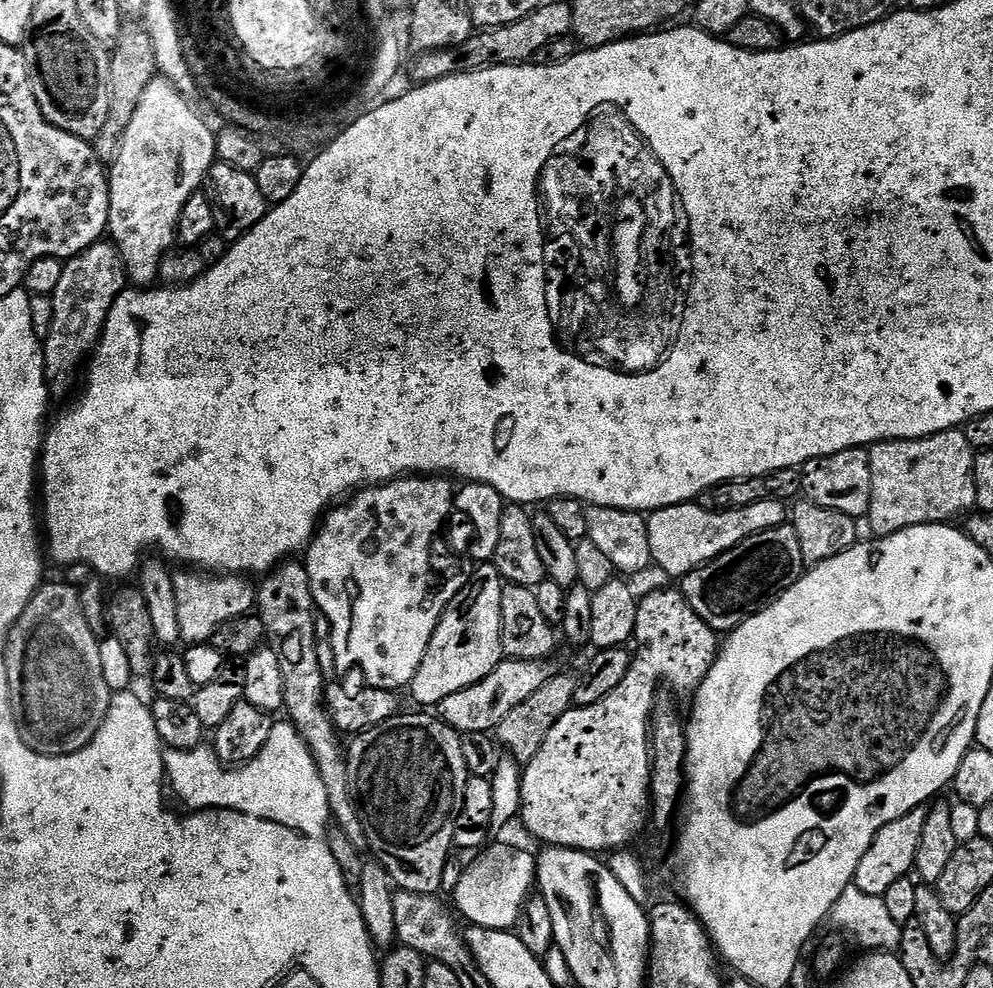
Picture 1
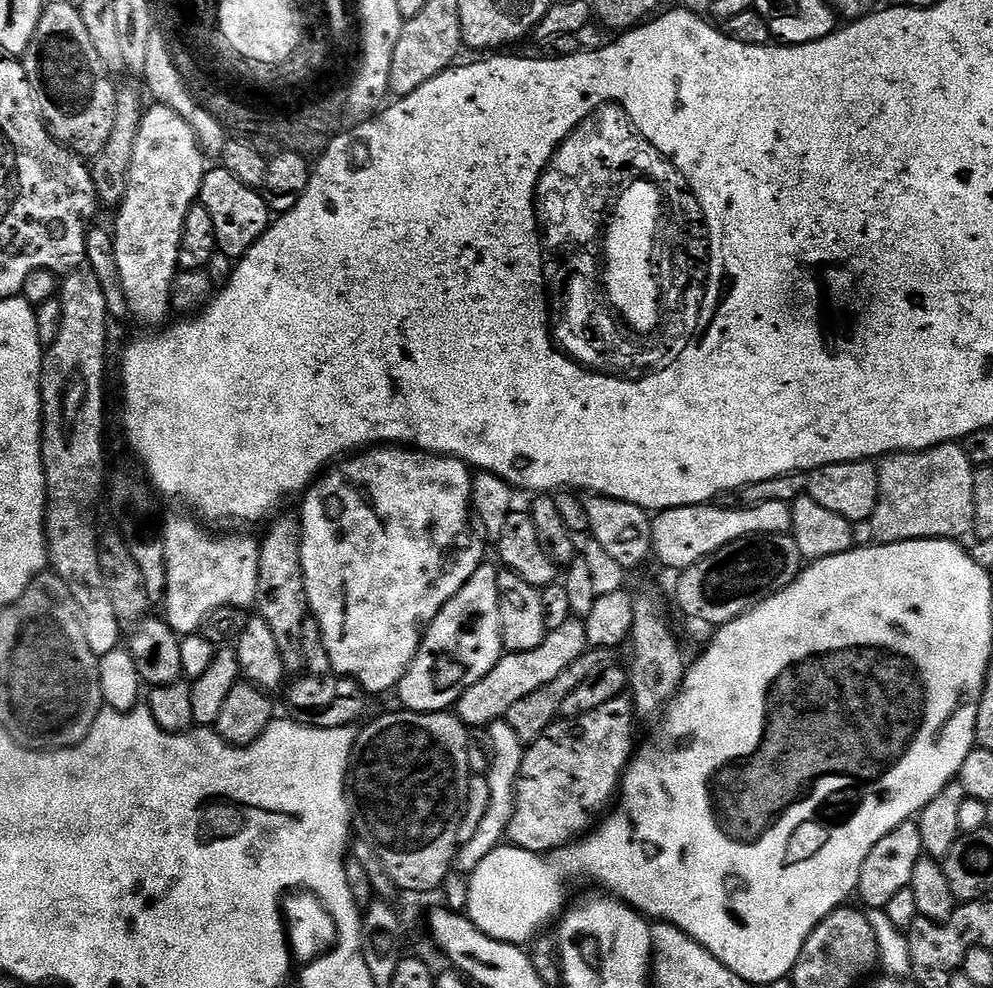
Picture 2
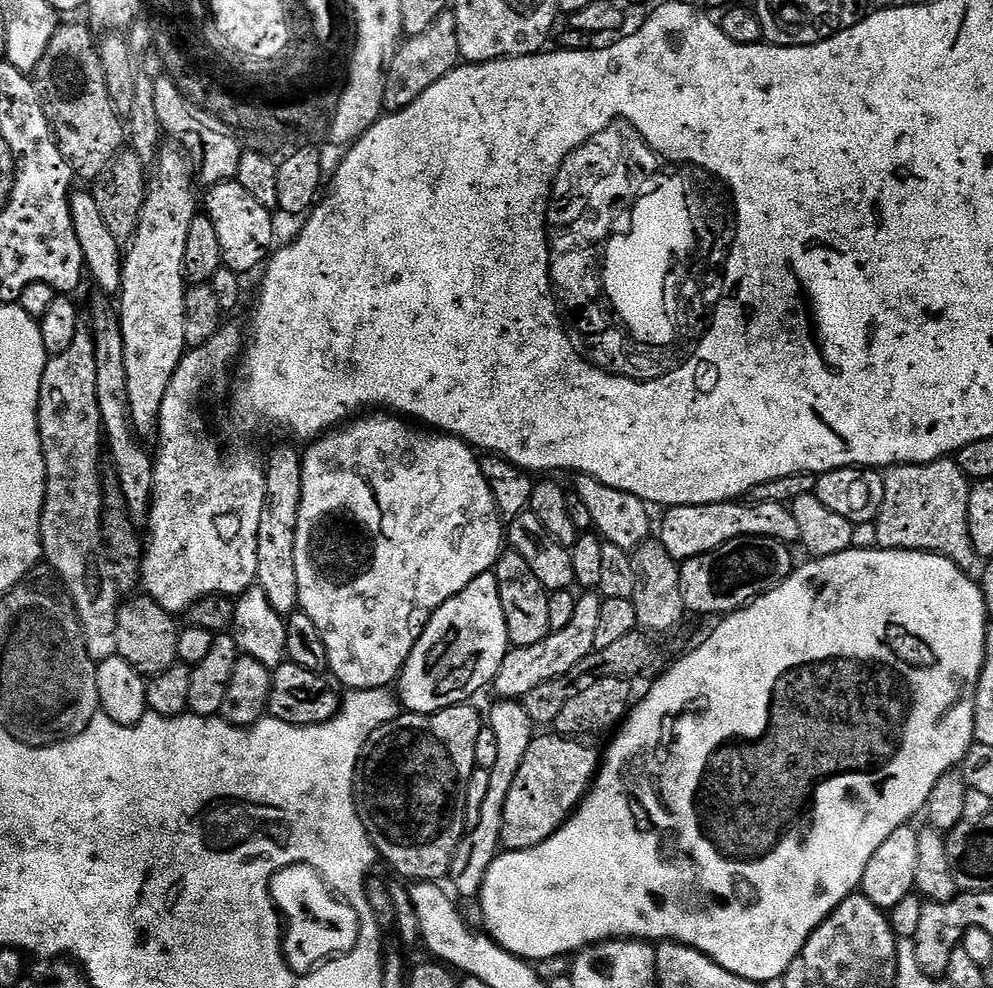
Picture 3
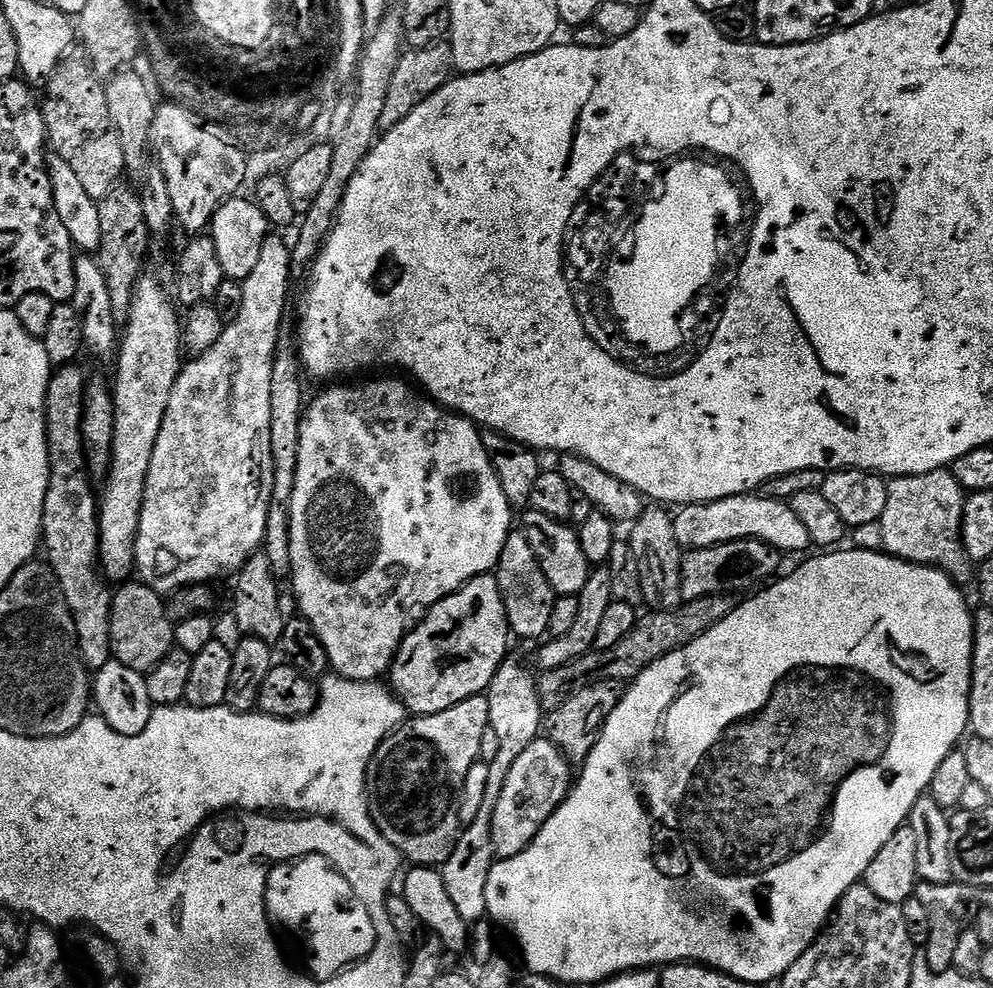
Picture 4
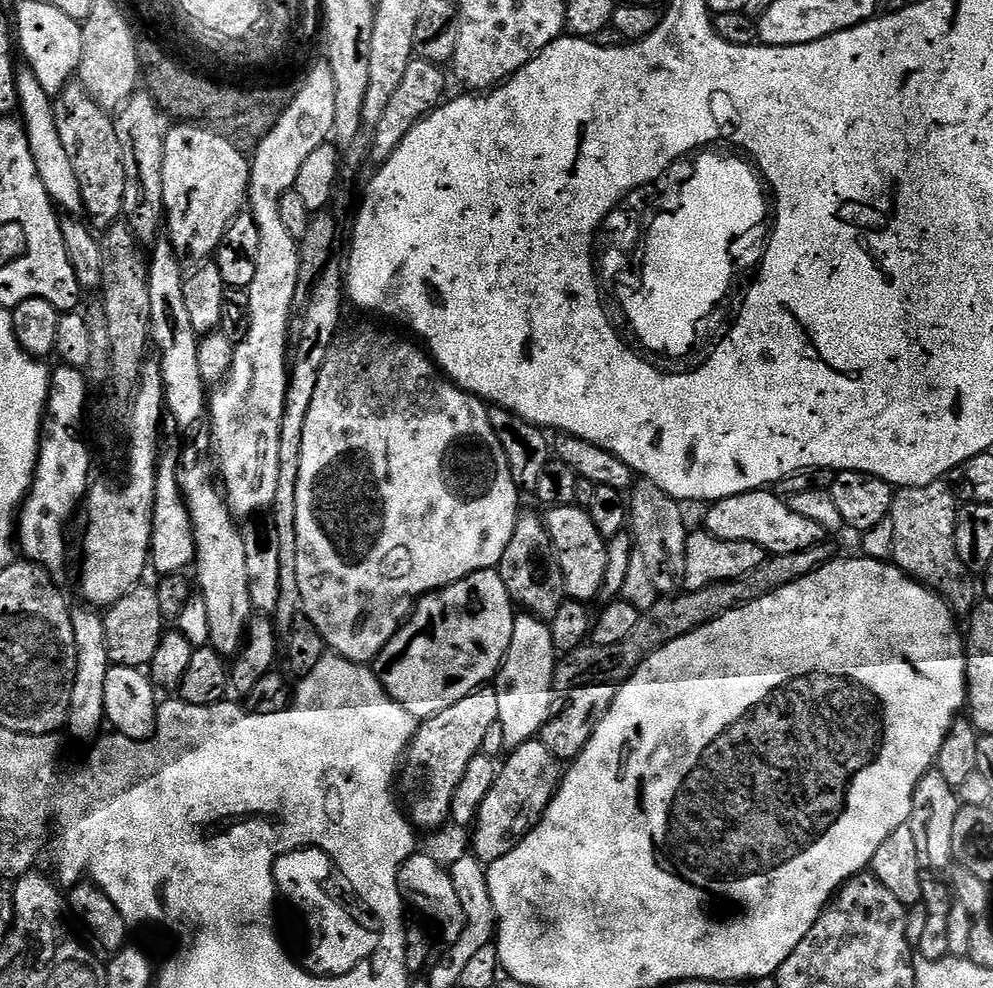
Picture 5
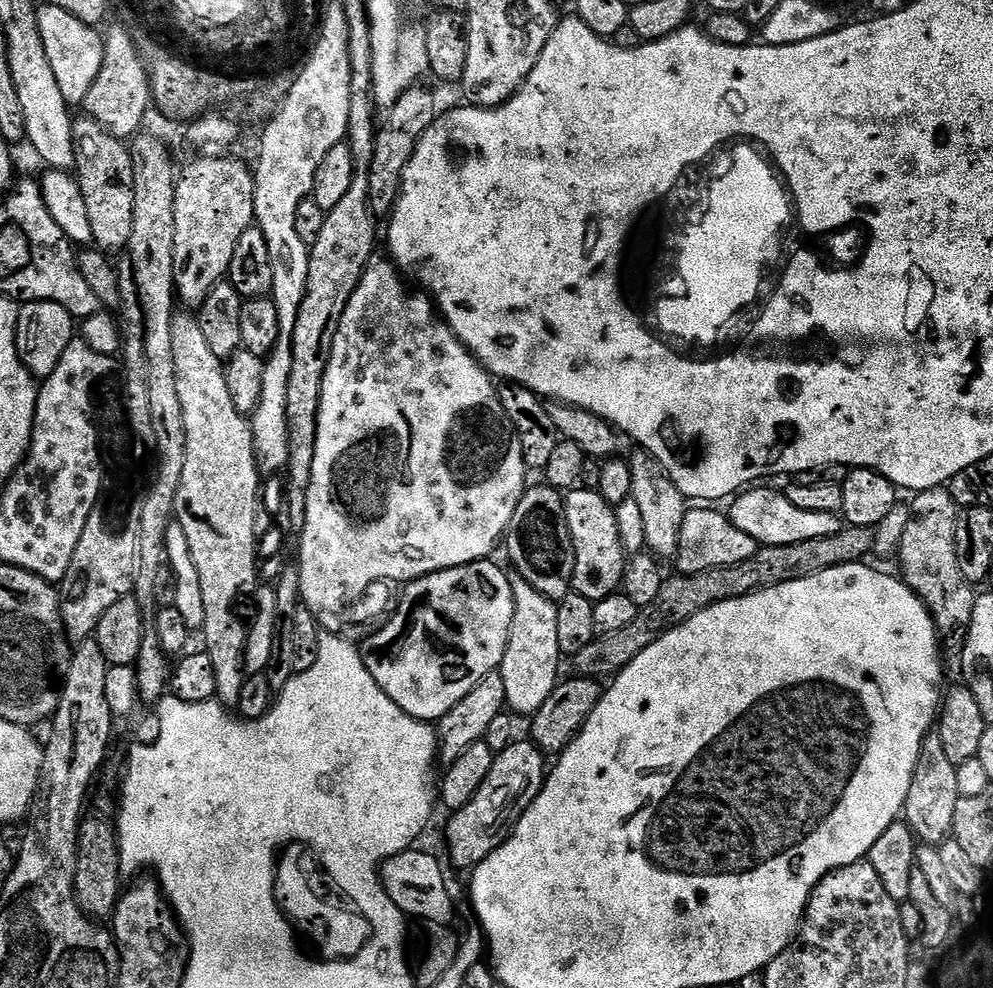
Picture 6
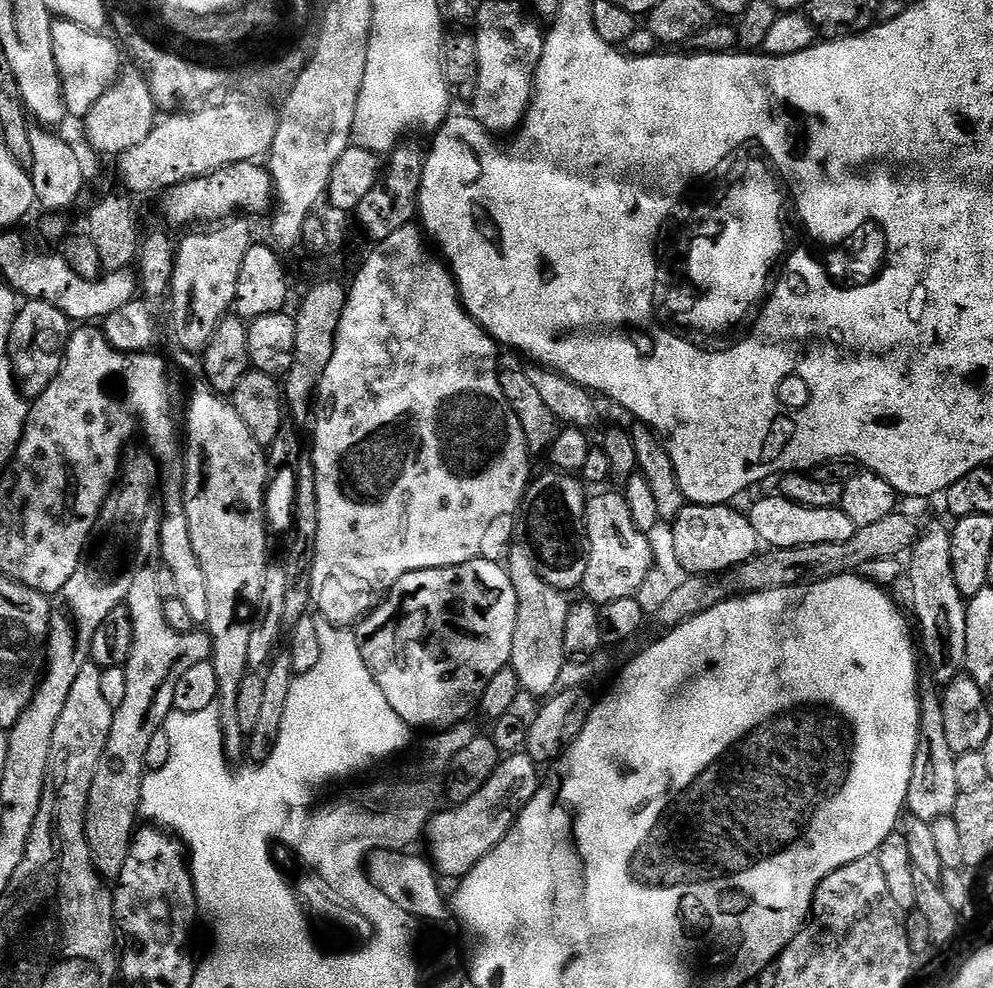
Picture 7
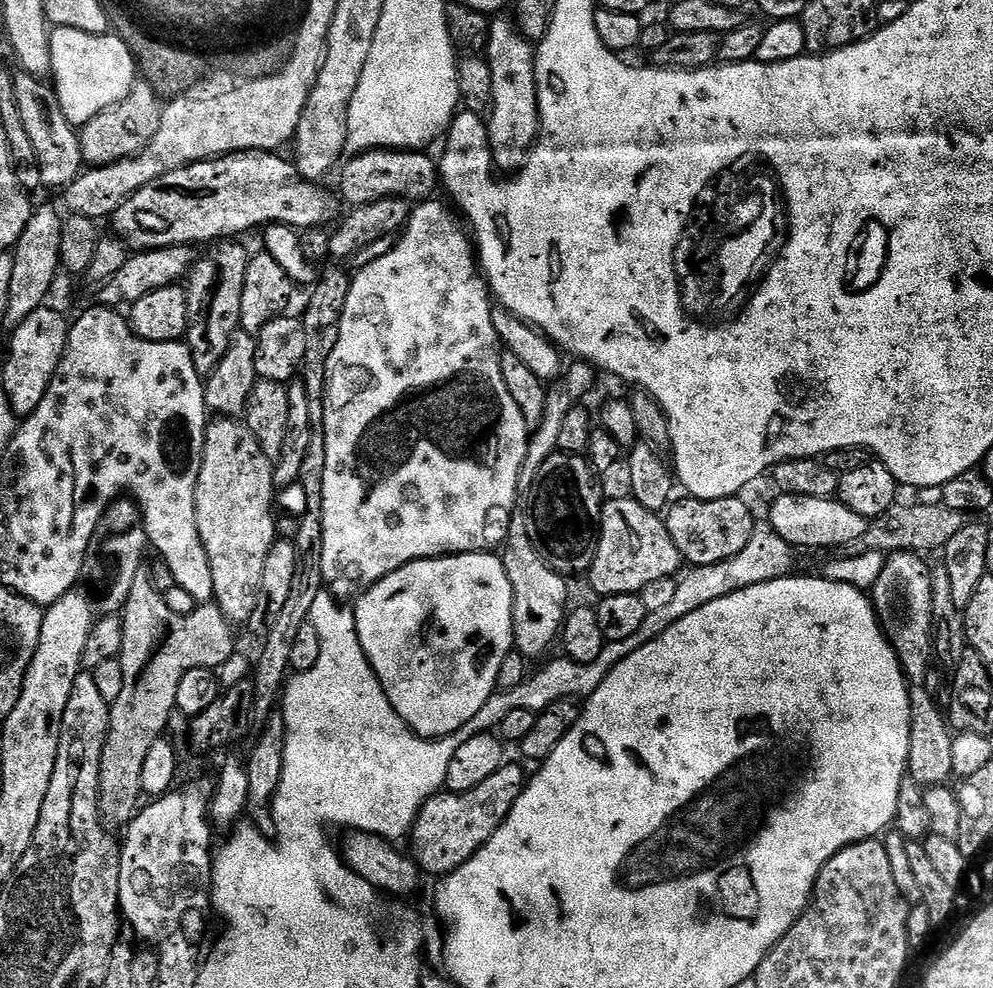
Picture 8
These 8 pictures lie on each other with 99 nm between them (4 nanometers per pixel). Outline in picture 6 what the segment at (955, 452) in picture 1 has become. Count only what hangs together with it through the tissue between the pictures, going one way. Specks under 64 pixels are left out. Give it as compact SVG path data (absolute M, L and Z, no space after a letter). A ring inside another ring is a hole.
M947 487L931 488L925 492L917 492L912 499L912 517L904 524L900 532L900 572L905 584L911 592L920 597L920 601L928 607L932 621L936 627L938 643L945 661L959 661L964 652L964 639L970 626L970 614L974 614L974 602L977 593L966 578L962 578L962 570L958 567L958 554L954 550L954 530L958 509L954 498L950 498Z

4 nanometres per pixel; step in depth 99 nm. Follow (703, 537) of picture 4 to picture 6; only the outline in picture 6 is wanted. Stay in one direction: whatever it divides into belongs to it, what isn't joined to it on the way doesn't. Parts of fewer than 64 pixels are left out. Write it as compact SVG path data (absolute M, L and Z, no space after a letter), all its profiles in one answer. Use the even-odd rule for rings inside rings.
M752 486L741 491L731 501L730 519L734 527L748 534L760 546L790 546L798 542L810 542L818 538L830 538L830 534L838 534L842 527L841 517L837 514L817 514L814 510L798 510L794 502L790 502L783 491L775 492L768 486Z

